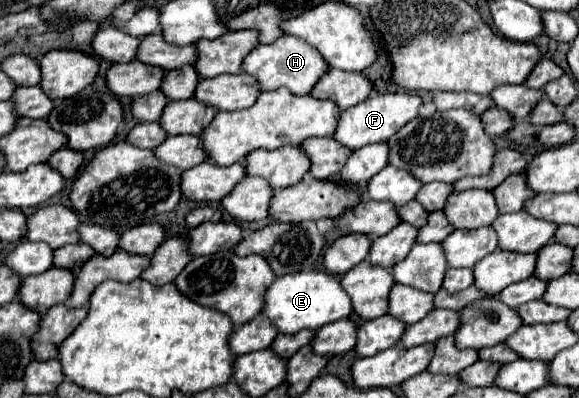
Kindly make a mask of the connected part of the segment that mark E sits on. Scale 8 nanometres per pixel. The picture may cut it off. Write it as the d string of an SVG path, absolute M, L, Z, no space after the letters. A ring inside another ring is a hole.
M299 272L275 278L273 286L269 286L267 290L265 308L261 312L261 316L271 318L271 322L279 326L279 332L287 334L295 334L299 330L319 330L325 324L349 318L351 314L353 304L339 282L339 276L327 272Z

